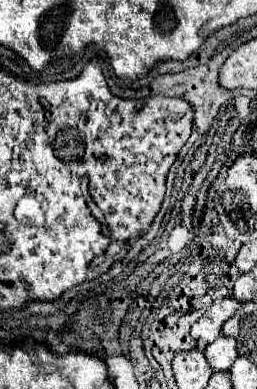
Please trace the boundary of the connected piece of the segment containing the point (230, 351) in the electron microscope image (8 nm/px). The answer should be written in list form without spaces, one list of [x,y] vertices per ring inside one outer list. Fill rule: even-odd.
[[[220,336],[216,338],[212,344],[206,346],[204,356],[212,368],[212,372],[224,372],[230,370],[230,366],[234,364],[238,352],[236,352],[236,340]]]

